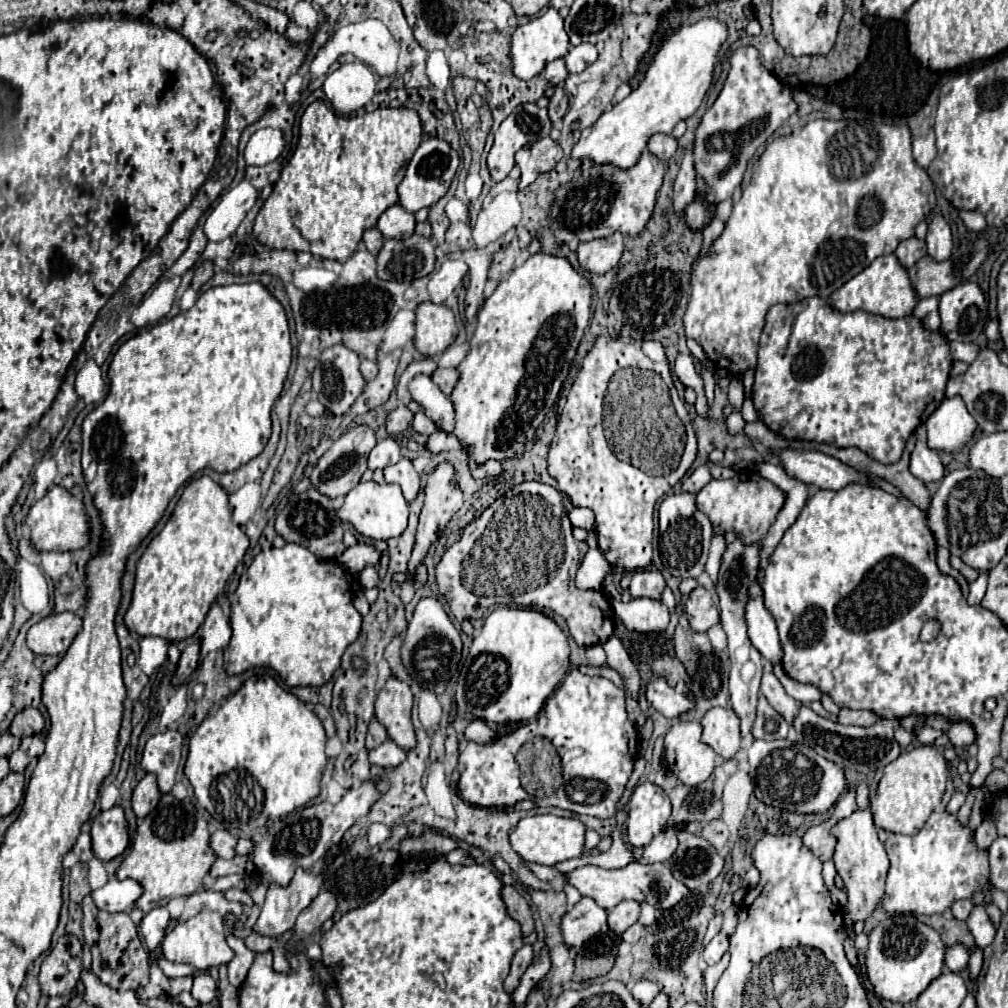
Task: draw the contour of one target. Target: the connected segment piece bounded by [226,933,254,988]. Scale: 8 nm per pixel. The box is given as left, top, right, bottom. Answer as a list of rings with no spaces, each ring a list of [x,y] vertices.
[[[226,934],[226,940],[230,944],[230,948],[236,952],[234,960],[228,964],[228,978],[230,978],[230,984],[232,986],[240,986],[248,974],[248,968],[254,960],[254,952],[248,950],[244,946],[244,942],[240,938],[236,938],[234,935]]]

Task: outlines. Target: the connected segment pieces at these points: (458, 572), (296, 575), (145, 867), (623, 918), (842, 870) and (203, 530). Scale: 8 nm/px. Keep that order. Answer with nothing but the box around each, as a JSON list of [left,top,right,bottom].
[[436,482,614,648],[224,544,362,686],[116,794,216,914],[608,902,640,934],[830,808,890,925],[124,478,248,642]]

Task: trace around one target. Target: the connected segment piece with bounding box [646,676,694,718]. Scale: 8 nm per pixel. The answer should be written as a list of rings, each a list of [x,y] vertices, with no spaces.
[[[652,676],[650,684],[646,688],[646,698],[666,718],[678,718],[678,716],[694,710],[694,700],[688,698],[686,694],[678,694],[674,688],[670,688],[666,682],[662,682],[660,676]]]

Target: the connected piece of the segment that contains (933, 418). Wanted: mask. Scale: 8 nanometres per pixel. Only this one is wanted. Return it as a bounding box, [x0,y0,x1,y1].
[924,396,976,450]

